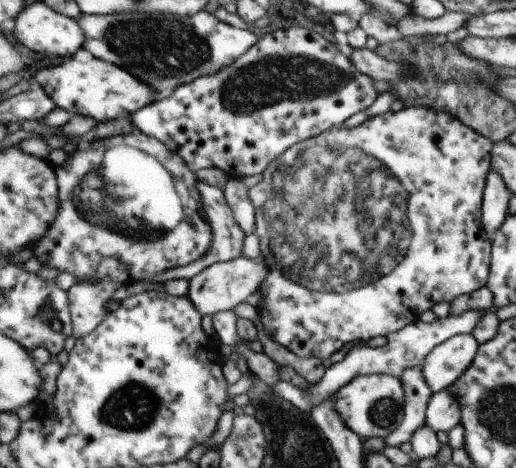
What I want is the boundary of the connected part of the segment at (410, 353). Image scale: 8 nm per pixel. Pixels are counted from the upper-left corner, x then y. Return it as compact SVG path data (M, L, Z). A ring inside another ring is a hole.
M469 310L469 312L457 314L457 316L437 317L429 324L423 323L420 320L413 322L413 324L408 324L405 328L401 328L399 332L387 334L387 336L385 336L387 342L381 347L370 348L360 345L348 347L343 354L335 357L331 365L324 370L323 376L319 378L319 382L315 382L315 384L306 383L305 390L299 390L297 386L293 386L290 382L279 380L273 385L273 394L281 396L283 400L303 412L311 412L315 406L319 406L321 402L325 402L325 398L331 398L336 390L339 390L341 386L347 384L356 376L377 373L398 378L403 370L413 368L413 366L415 366L415 368L420 367L425 355L440 342L447 340L450 336L461 333L470 335L480 317L480 312Z

